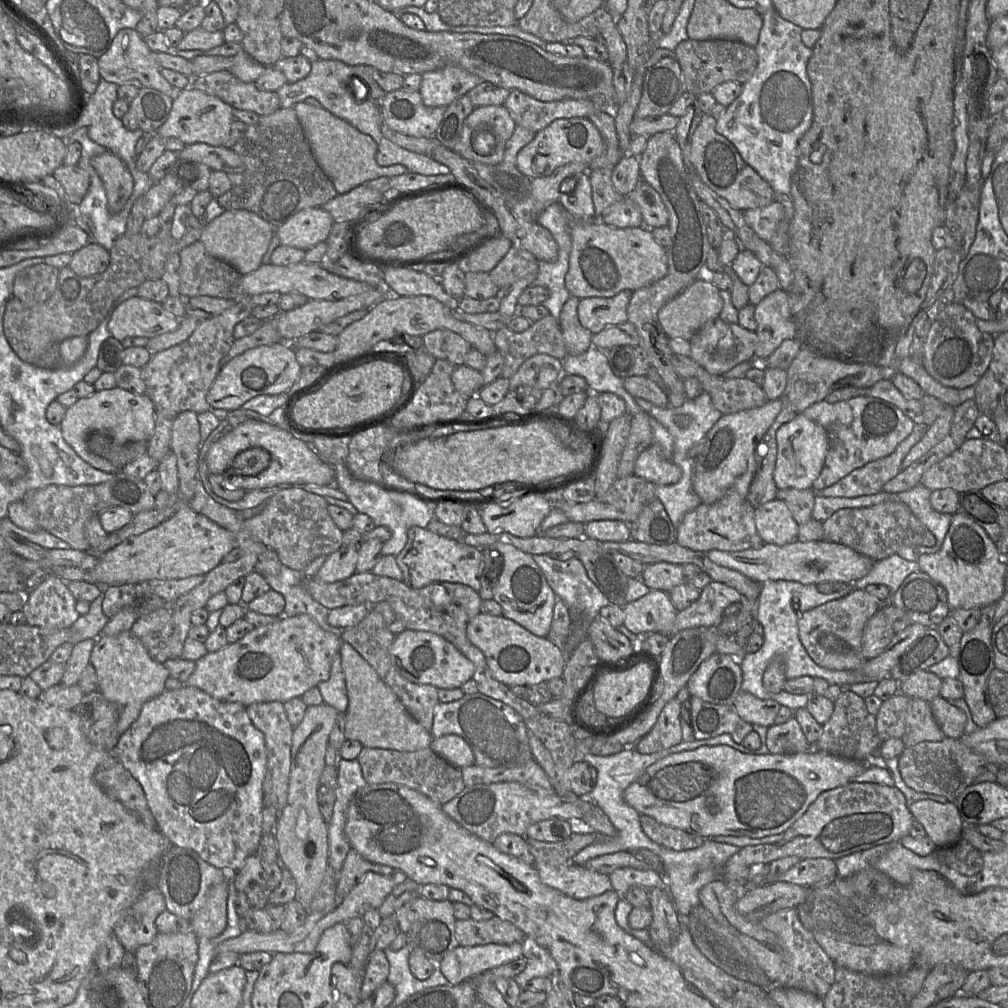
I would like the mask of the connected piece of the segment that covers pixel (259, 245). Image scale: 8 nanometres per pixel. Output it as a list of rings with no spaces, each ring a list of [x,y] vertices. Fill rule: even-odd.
[[[229,210],[211,220],[201,233],[201,241],[212,256],[230,264],[242,275],[257,270],[274,235],[274,228],[260,216],[248,210]]]

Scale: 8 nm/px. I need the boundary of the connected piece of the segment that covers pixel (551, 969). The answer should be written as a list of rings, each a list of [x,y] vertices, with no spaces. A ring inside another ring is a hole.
[[[525,937],[523,944],[523,958],[526,960],[525,969],[514,980],[522,987],[533,978],[550,977],[557,972],[557,963],[547,949],[538,945],[535,940]]]

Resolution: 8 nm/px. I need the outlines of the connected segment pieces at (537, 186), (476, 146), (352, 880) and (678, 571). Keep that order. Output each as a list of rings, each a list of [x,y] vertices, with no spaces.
[[[573,162],[557,168],[548,176],[531,179],[532,196],[538,212],[559,201],[559,187],[568,176],[588,172],[586,163]]]
[[[504,105],[475,107],[463,123],[454,152],[470,162],[500,164],[504,157],[506,142],[513,134],[515,127],[516,124]]]
[[[351,848],[343,864],[341,876],[336,886],[336,900],[343,899],[367,872],[392,875],[395,870],[390,866],[368,861],[355,849]]]
[[[668,562],[646,565],[640,579],[651,590],[661,590],[667,593],[687,580],[682,565]]]

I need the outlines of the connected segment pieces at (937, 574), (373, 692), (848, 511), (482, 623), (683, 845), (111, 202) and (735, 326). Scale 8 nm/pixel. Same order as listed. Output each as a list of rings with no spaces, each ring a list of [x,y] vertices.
[[[954,513],[948,532],[941,548],[933,554],[922,554],[917,563],[920,571],[929,575],[934,581],[944,587],[947,602],[951,610],[983,608],[997,602],[1004,594],[1007,565],[1001,557],[996,544],[985,530],[963,514]]]
[[[343,641],[339,655],[349,701],[345,712],[346,739],[357,740],[364,747],[400,752],[413,752],[428,748],[433,740],[431,732],[410,715],[397,695],[353,646]]]
[[[886,501],[871,507],[843,508],[823,522],[826,540],[844,544],[879,561],[897,554],[904,546],[934,546],[936,539],[929,529],[902,502]]]
[[[481,612],[469,622],[466,635],[484,654],[493,678],[508,687],[530,686],[562,677],[566,663],[563,651],[547,637],[535,636],[511,619]]]
[[[640,815],[643,832],[655,843],[675,851],[693,850],[701,847],[705,838],[656,821],[651,816]]]
[[[110,151],[94,156],[91,165],[106,190],[109,212],[119,213],[131,197],[134,188],[133,177],[127,165]]]
[[[719,317],[707,322],[689,340],[690,357],[710,374],[723,375],[736,365],[755,358],[758,336],[755,331],[743,328],[738,323],[729,323]]]

